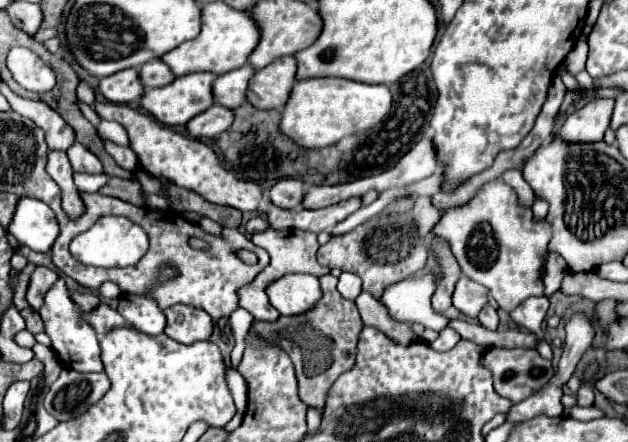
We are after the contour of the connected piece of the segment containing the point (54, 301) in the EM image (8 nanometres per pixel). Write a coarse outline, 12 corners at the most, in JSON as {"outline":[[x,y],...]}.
{"outline":[[64,278],[38,310],[64,366],[102,372],[100,344]]}

